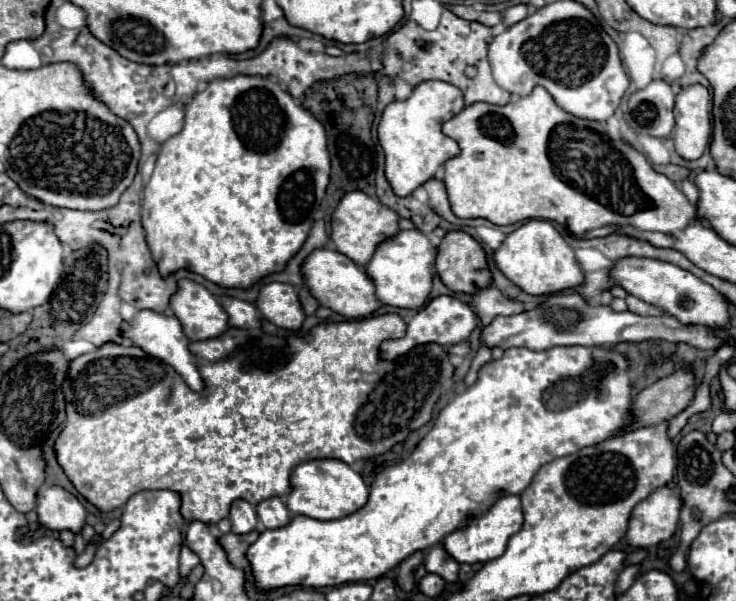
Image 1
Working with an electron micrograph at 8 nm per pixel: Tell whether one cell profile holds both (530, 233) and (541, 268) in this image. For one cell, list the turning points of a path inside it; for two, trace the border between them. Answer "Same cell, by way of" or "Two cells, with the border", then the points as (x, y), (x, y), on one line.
Same cell, by way of (529, 253)

